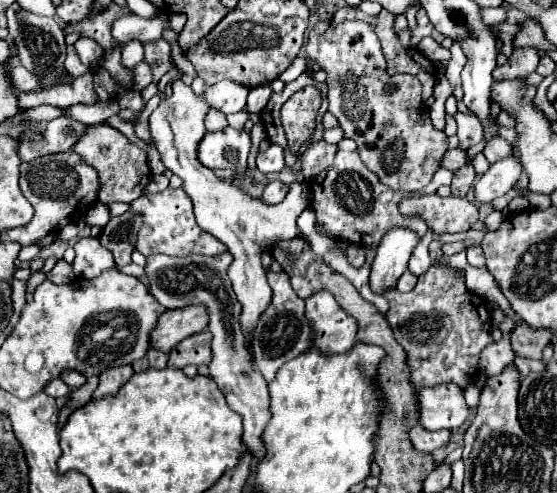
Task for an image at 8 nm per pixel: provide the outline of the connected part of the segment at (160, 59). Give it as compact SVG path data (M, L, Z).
M156 39L156 43L144 43L144 61L152 69L154 83L158 83L160 77L172 69L170 51L172 51L172 47L164 39Z

